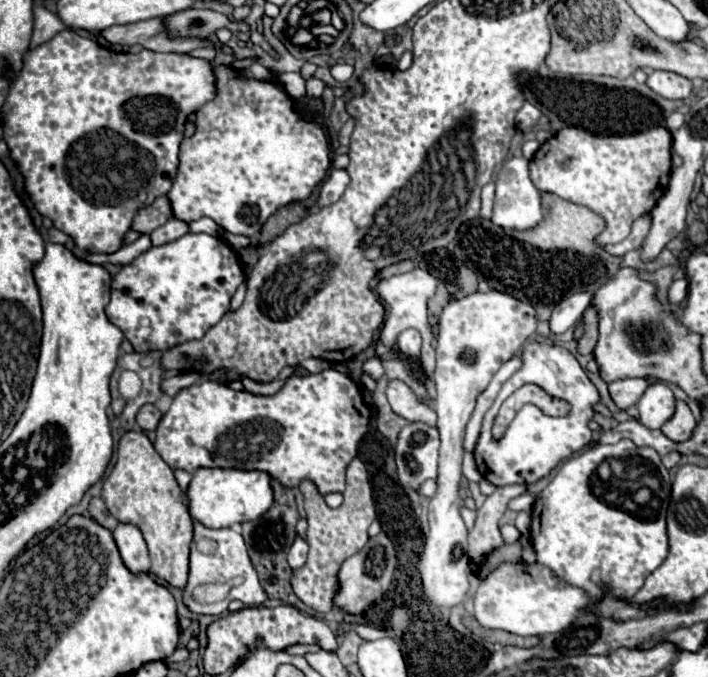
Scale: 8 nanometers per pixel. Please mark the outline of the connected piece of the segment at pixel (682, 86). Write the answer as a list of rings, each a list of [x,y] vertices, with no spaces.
[[[652,71],[648,75],[646,85],[666,97],[666,99],[688,99],[690,91],[692,91],[692,81],[678,75],[678,73],[670,73],[670,71]]]

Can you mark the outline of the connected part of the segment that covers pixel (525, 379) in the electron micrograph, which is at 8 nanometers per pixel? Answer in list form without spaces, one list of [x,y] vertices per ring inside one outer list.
[[[530,341],[522,347],[522,355],[524,355],[524,365],[520,371],[516,371],[504,385],[504,397],[508,397],[512,393],[512,389],[522,387],[524,383],[536,383],[542,389],[546,389],[550,395],[554,397],[564,397],[570,401],[572,411],[568,417],[564,419],[554,419],[554,417],[546,417],[536,405],[524,405],[518,413],[516,419],[510,423],[506,435],[502,437],[502,441],[506,445],[510,445],[510,451],[520,453],[520,455],[498,455],[498,441],[492,439],[490,429],[492,429],[492,421],[498,413],[498,399],[496,403],[486,411],[484,415],[484,423],[482,423],[482,433],[478,439],[478,445],[474,449],[474,457],[478,463],[480,473],[494,483],[496,487],[504,487],[504,485],[512,485],[512,483],[534,483],[546,475],[550,475],[550,471],[564,461],[566,457],[570,457],[572,453],[584,449],[590,441],[592,441],[592,431],[588,427],[594,409],[592,405],[596,403],[598,391],[596,387],[590,383],[586,371],[580,367],[580,363],[576,361],[576,357],[558,345],[550,345],[550,343],[540,343],[540,341]]]

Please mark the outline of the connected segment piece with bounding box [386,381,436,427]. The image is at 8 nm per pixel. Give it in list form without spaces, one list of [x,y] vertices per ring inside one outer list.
[[[390,381],[386,395],[394,413],[402,415],[408,421],[424,421],[432,427],[436,425],[436,411],[430,405],[426,405],[422,399],[418,399],[406,383]]]

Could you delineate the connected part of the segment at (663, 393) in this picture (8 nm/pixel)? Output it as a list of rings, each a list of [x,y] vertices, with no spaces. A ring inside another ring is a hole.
[[[650,383],[636,407],[640,411],[642,425],[648,429],[660,429],[674,415],[676,397],[666,383]]]

